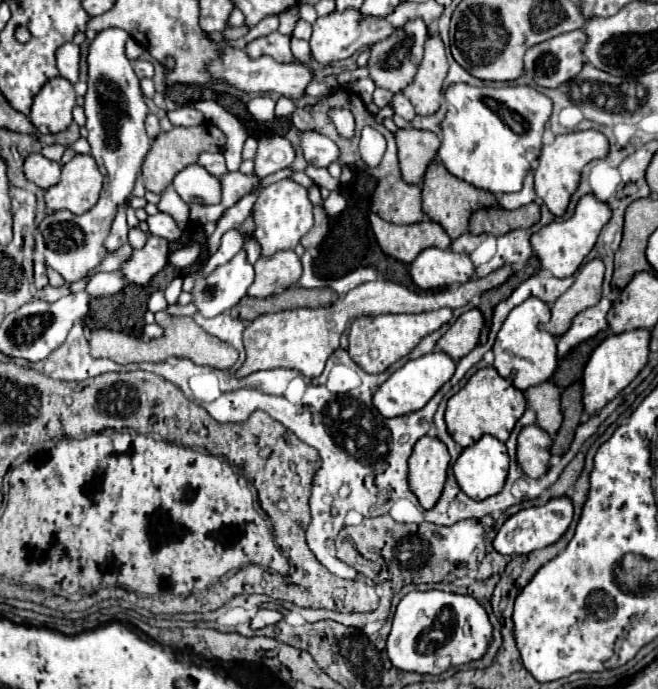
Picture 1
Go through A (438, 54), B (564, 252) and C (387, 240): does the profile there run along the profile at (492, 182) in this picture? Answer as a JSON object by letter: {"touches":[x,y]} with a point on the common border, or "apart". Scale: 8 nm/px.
{"A":{"touches":[443,92]},"B":"apart","C":"apart"}

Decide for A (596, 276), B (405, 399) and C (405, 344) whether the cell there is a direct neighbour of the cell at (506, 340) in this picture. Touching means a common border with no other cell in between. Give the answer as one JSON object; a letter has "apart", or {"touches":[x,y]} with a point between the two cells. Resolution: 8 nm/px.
{"A":{"touches":[548,321]},"B":"apart","C":"apart"}

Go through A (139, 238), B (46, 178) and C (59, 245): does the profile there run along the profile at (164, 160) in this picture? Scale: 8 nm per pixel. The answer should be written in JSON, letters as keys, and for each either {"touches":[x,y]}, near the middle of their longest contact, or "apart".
{"A":"apart","B":"apart","C":{"touches":[146,157]}}

